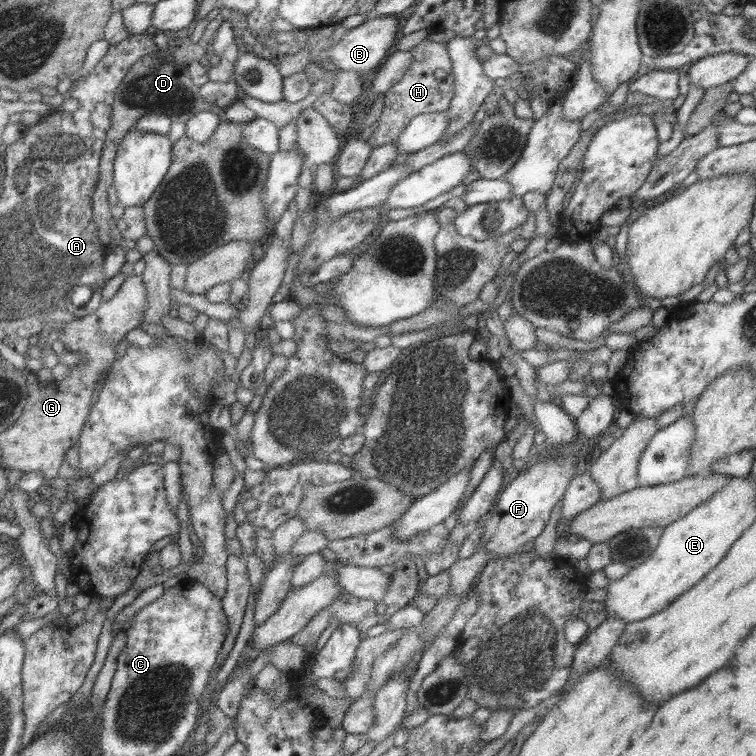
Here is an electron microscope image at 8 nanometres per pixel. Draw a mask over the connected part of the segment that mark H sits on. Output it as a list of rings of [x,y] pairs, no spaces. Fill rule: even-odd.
[[[422,39],[411,50],[411,64],[408,65],[403,77],[384,93],[383,109],[376,121],[377,128],[366,140],[372,148],[394,142],[415,116],[431,112],[446,112],[449,107],[454,90],[454,75],[446,44]],[[437,69],[445,71],[446,76],[442,80],[436,80],[433,77],[434,70]]]

